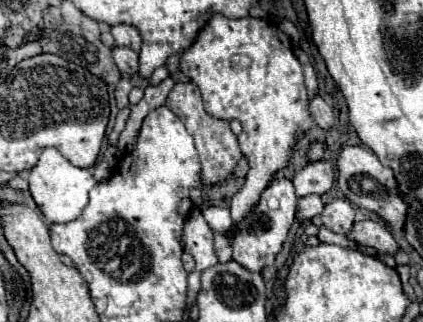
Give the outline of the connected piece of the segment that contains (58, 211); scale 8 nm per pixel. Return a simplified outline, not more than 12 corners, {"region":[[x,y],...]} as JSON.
{"region":[[57,149],[41,153],[29,191],[49,223],[81,215],[97,185]]}

